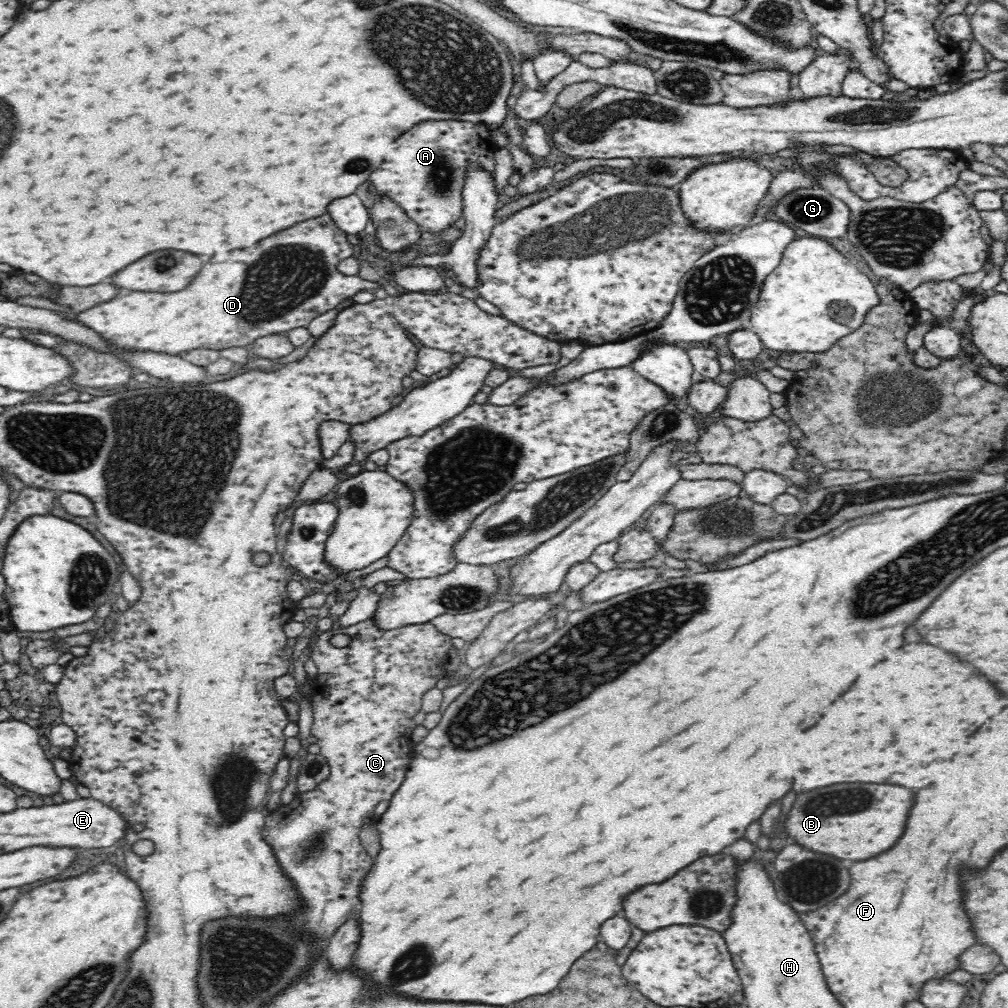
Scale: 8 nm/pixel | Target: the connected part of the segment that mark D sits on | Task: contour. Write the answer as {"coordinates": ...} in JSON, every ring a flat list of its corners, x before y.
{"coordinates":[[328,213,320,218,294,224,292,228,254,244,252,248,230,252,226,256,214,256,210,262,204,264,200,276,184,288,184,292,168,292,168,294,150,294,150,292,130,292,124,298,112,299,88,310,79,312,76,323,82,323,88,330,100,339,101,347,83,344,83,341,58,338,53,347,56,354,72,364,68,380,78,386,120,386,126,384,132,376,126,376,126,360,118,360,116,356,108,354,112,350,130,350,130,352,166,352,166,354,180,354,180,352,195,351,196,349,224,350,232,347,245,347,254,340,270,334,291,331,293,328,307,327,316,316,332,310,346,298,351,298,362,290,374,292,383,288,380,282,366,281,357,274,346,277,337,267,341,260,352,257,353,245,347,239,347,234,341,231]]}

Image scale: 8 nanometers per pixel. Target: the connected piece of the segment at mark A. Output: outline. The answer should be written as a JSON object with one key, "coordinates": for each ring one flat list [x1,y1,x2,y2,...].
{"coordinates":[[426,120,394,140,394,150,390,152,390,160,382,162,380,168,372,172,368,181,380,194,388,195,392,201,400,205,407,216,419,226,425,227,427,232,438,235,452,227,463,214,464,174,470,162,472,165,482,165,490,173,495,173,494,154,497,150,499,147,492,140,489,125,466,120]]}

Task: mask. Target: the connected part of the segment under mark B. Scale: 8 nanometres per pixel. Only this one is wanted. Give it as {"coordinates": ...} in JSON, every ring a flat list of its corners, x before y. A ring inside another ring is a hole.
{"coordinates":[[834,784,802,792,796,796,792,810,786,816,786,832,794,842,806,850,828,854,840,860,868,860,896,844,900,832,904,832,904,820,908,818,908,808,912,806,912,792,908,788,892,784]]}

